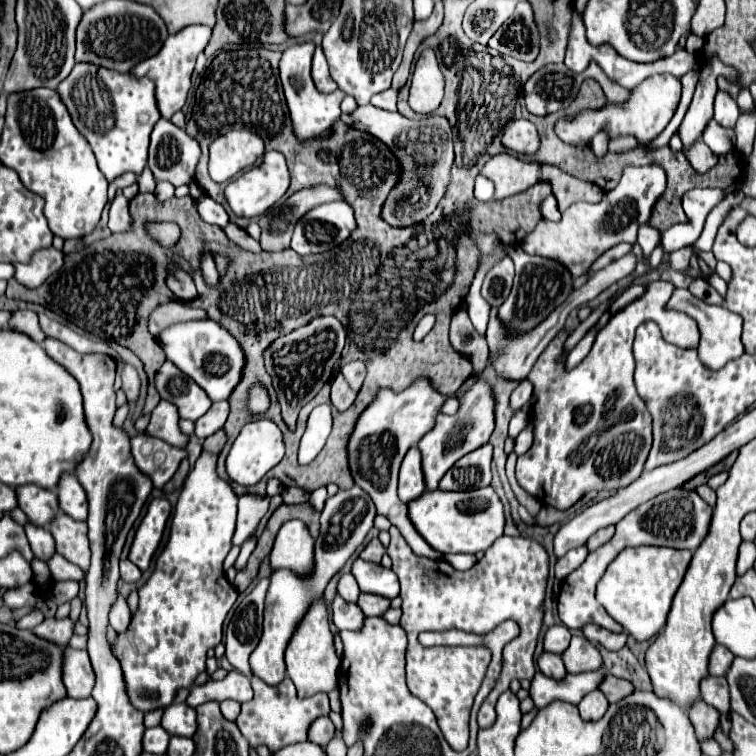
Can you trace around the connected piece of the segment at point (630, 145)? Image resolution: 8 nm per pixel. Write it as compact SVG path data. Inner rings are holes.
M631 136L615 138L610 140L608 151L612 153L631 151L631 149L635 149L637 145L639 145L638 141Z

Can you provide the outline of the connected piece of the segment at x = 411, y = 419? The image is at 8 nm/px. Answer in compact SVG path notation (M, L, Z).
M429 377L415 379L413 385L401 393L381 389L377 393L377 399L359 417L355 431L351 435L351 441L349 441L349 465L351 465L351 473L357 485L371 495L377 507L377 513L385 515L395 527L399 527L409 547L417 555L429 557L429 559L441 559L443 555L439 551L433 551L433 547L429 547L429 543L425 543L425 539L421 539L419 531L413 527L409 519L407 503L403 503L397 497L397 475L399 475L401 459L405 457L409 447L419 443L419 439L429 429L433 429L433 423L437 415L441 413L441 407L447 399L449 395L437 393Z

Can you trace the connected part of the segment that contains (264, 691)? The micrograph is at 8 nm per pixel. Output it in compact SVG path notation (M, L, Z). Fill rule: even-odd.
M251 677L251 683L253 683L255 697L241 705L241 715L237 723L237 727L241 729L243 737L251 743L251 747L267 745L269 751L275 753L287 745L307 741L309 723L313 723L313 719L319 719L331 713L329 697L325 693L299 699L295 693L293 681L289 677L285 677L277 687L269 687L263 679L257 679L257 677Z

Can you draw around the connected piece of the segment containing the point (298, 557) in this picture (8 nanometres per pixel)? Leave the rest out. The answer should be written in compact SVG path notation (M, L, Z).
M287 521L275 539L273 551L269 555L271 569L289 569L295 575L309 577L313 567L313 537L303 521Z

